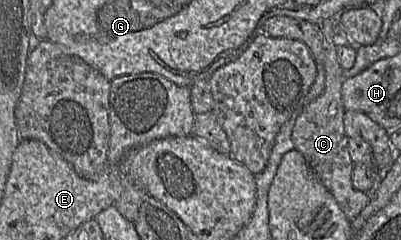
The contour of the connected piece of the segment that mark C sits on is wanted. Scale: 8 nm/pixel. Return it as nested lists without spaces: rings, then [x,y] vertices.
[[[336,18],[325,19],[319,25],[323,34],[325,54],[325,89],[319,97],[307,103],[296,117],[291,140],[294,149],[303,155],[318,180],[333,195],[346,217],[352,221],[366,207],[370,195],[367,192],[356,190],[352,185],[354,163],[349,154],[348,137],[345,134],[343,122],[345,112],[341,95],[343,69],[339,65],[337,47],[333,43]]]

